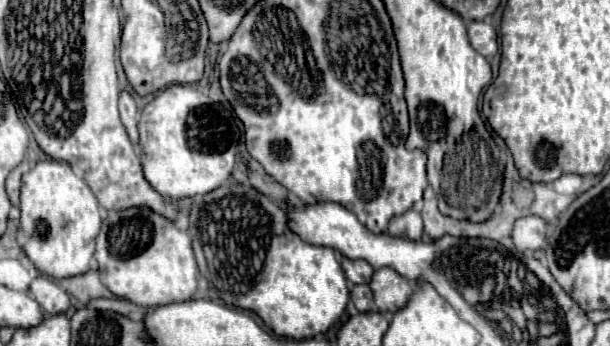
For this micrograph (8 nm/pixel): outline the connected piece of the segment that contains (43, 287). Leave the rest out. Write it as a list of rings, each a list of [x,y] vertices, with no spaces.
[[[44,276],[34,278],[28,292],[48,314],[62,314],[70,306],[68,294],[56,282],[52,282]]]

